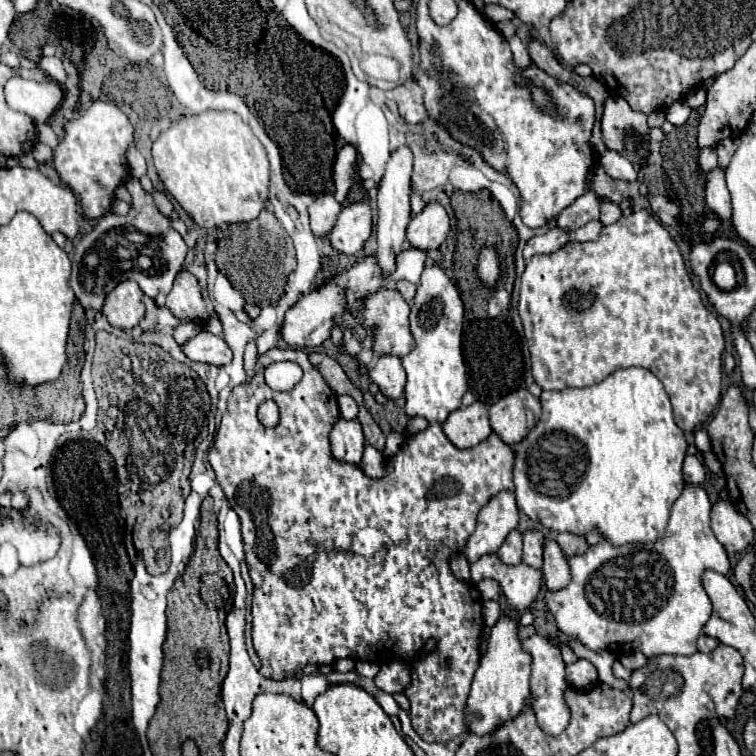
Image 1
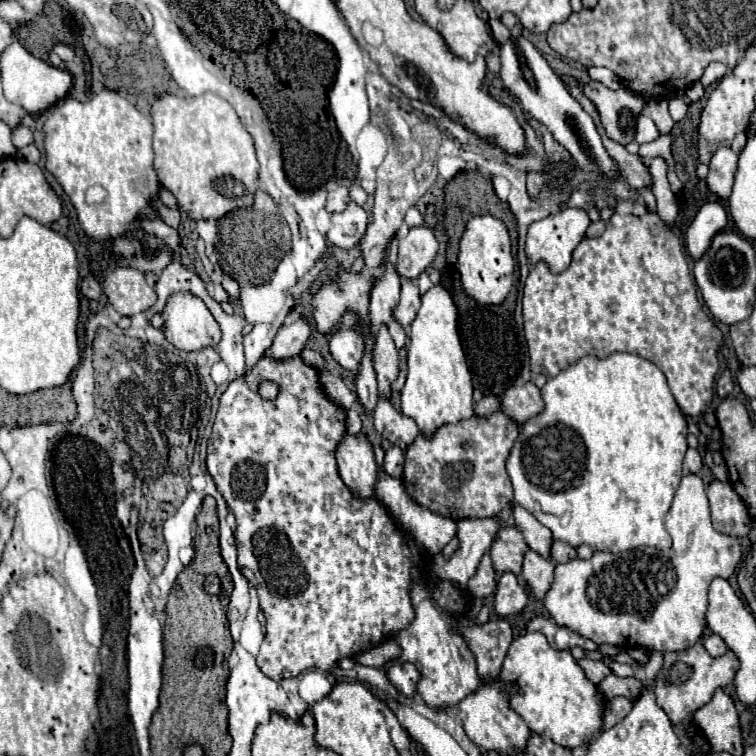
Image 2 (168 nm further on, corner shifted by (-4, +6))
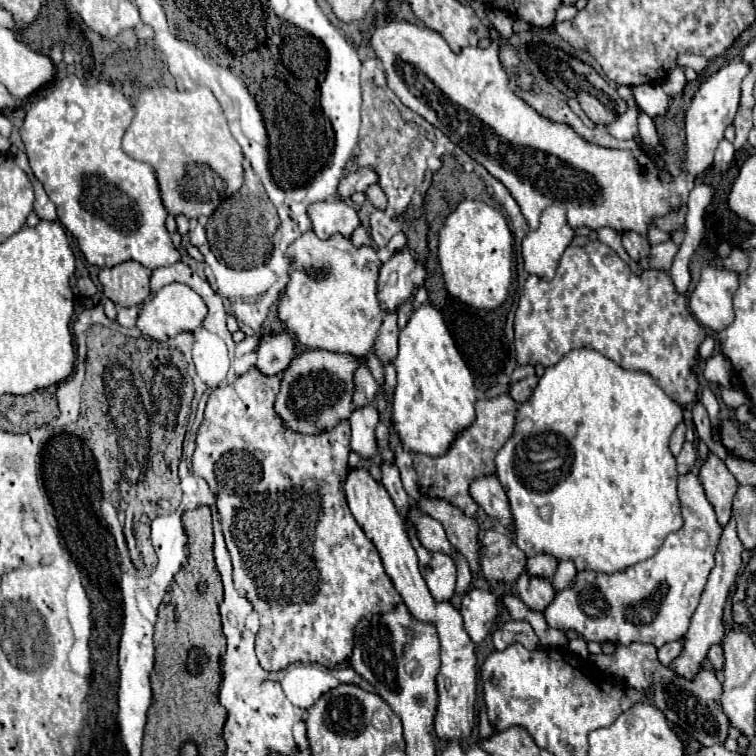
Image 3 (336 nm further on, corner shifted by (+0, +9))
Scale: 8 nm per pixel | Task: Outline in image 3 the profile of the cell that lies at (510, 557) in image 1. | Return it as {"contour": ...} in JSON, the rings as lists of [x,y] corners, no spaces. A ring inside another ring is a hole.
{"contour":[[[488,529],[482,537],[480,569],[486,579],[514,583],[526,567],[524,551],[512,541],[508,533]]]}

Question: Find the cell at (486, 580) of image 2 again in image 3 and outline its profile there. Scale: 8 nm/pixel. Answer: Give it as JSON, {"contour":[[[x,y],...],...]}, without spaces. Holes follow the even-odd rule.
{"contour":[[[420,499],[424,513],[434,517],[444,525],[450,545],[468,561],[474,573],[480,571],[480,541],[478,541],[478,523],[472,517],[466,517],[460,509],[452,507],[440,499]]]}

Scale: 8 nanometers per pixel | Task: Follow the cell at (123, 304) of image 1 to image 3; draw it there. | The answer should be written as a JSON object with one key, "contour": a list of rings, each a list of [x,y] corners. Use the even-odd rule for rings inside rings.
{"contour":[[[124,261],[116,267],[104,267],[98,273],[104,295],[120,307],[134,307],[150,297],[150,275],[136,261]]]}

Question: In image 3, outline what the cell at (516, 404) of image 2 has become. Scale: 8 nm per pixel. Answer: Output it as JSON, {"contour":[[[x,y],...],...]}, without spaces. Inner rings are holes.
{"contour":[[[536,375],[526,377],[526,379],[520,379],[518,383],[514,383],[514,385],[510,387],[510,397],[512,397],[518,405],[522,405],[524,401],[528,401],[528,397],[532,397],[532,389],[536,389],[536,385],[538,385],[538,377],[536,377]]]}

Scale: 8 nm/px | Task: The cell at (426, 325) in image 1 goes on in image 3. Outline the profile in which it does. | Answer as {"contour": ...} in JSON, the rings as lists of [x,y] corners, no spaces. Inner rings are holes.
{"contour":[[[430,303],[420,305],[400,331],[394,365],[398,383],[392,397],[392,423],[404,441],[404,449],[432,457],[446,453],[452,439],[474,421],[476,387],[442,313]]]}

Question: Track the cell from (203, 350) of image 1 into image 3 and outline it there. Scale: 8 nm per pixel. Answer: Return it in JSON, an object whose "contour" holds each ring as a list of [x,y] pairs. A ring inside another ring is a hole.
{"contour":[[[170,283],[146,301],[138,317],[138,329],[156,341],[168,341],[184,331],[192,333],[192,329],[200,329],[200,321],[204,321],[206,315],[208,307],[204,305],[202,297],[196,291],[188,289],[188,285]]]}

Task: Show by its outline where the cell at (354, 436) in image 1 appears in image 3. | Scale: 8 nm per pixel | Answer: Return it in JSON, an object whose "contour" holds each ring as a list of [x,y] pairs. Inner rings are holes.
{"contour":[[[352,467],[348,469],[348,477],[344,481],[346,499],[350,505],[352,515],[356,517],[358,525],[364,529],[368,539],[376,545],[384,569],[388,577],[392,579],[396,591],[402,595],[404,605],[416,617],[416,621],[432,623],[436,625],[438,637],[440,637],[440,671],[436,677],[438,687],[438,707],[434,717],[436,735],[440,739],[462,739],[468,737],[474,725],[474,703],[476,703],[476,649],[472,639],[468,637],[464,629],[464,621],[460,617],[460,611],[450,601],[436,601],[420,573],[416,551],[412,549],[412,543],[408,541],[406,525],[398,513],[398,509],[392,505],[392,497],[388,497],[386,487],[376,481],[368,469],[364,467]]]}

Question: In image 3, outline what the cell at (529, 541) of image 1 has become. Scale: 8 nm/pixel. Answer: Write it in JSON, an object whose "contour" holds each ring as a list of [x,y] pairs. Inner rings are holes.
{"contour":[[[524,571],[516,581],[516,591],[520,599],[536,611],[544,611],[546,605],[554,599],[552,581],[546,577],[528,577],[528,571]]]}

